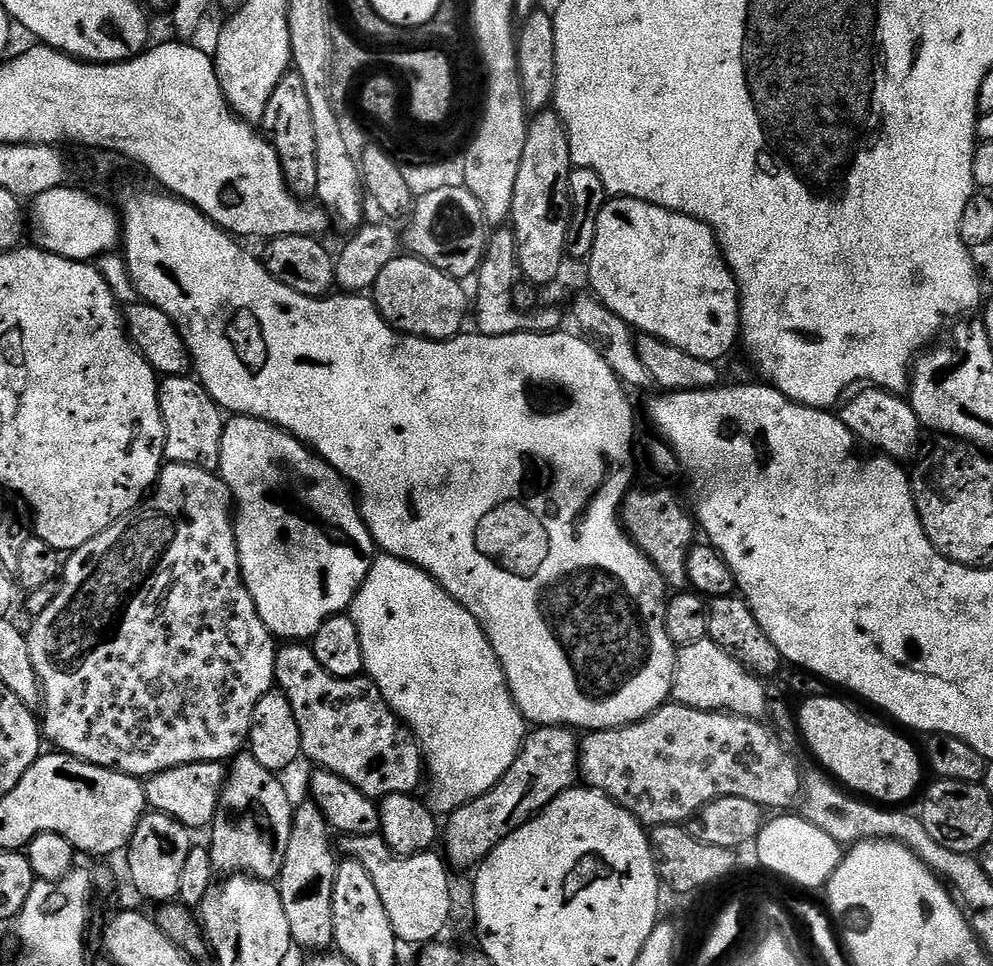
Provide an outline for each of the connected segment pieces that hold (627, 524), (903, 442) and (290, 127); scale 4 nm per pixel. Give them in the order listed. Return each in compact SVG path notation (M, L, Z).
M638 488L629 491L619 511L624 531L646 553L650 562L654 562L669 589L683 589L688 582L688 549L698 536L693 513L687 507L684 509L679 498L668 488Z
M864 386L860 390L857 396L849 395L843 401L839 409L841 412L838 412L839 420L849 428L857 441L864 443L865 440L877 453L897 462L911 461L917 455L916 447L920 444L922 433L920 419L918 414L914 414L911 403L903 395L889 392L886 388Z
M295 70L287 72L282 82L278 82L278 86L274 88L274 94L270 94L270 102L266 102L266 114L262 121L262 128L270 137L272 147L276 149L284 171L284 181L287 182L293 196L297 198L315 197L318 186L318 162L314 146L314 118L310 118L310 98L306 98L306 86L302 86L302 78Z

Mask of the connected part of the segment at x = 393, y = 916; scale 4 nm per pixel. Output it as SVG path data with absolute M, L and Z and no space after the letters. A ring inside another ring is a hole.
M379 834L343 837L338 848L345 857L362 862L370 878L374 878L378 898L382 898L382 906L386 906L386 918L390 918L390 926L401 945L427 946L443 937L440 935L447 930L448 919L452 916L452 880L448 877L449 865L439 851L396 856Z

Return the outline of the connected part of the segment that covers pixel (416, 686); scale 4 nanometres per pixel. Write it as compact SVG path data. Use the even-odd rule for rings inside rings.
M380 554L373 559L370 574L366 574L364 585L352 600L350 615L352 621L358 626L358 638L362 642L364 672L369 680L376 683L382 698L407 725L420 744L420 751L424 754L426 765L426 788L428 784L426 803L428 807L436 814L441 814L440 812L451 814L454 809L466 806L466 802L490 791L500 781L502 774L506 774L506 770L510 770L514 758L518 758L520 747L524 744L526 735L526 721L514 702L512 692L508 688L508 679L505 678L502 666L482 630L482 626L474 618L474 614L470 614L470 610L462 607L433 576L426 574L421 568L414 564L407 564L405 560L399 560L396 556Z

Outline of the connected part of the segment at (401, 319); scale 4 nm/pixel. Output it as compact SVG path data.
M400 254L390 262L390 266L386 266L386 270L382 270L382 274L378 274L378 282L370 289L370 296L381 316L397 332L419 336L421 340L451 340L453 336L461 335L464 311L468 312L470 308L470 296L464 293L464 287L461 281L430 266L425 260L411 254Z

